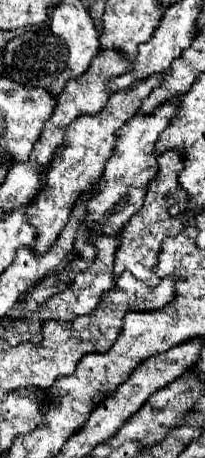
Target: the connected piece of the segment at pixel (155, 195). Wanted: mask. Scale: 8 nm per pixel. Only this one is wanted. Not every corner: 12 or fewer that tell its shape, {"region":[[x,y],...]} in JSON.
{"region":[[182,155],[158,157],[142,209],[120,231],[114,279],[128,269],[148,287],[166,237],[184,229],[168,215],[186,199]]}

